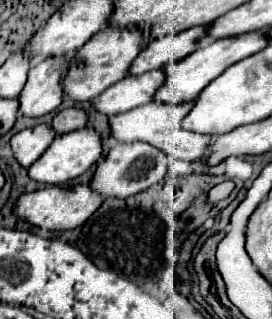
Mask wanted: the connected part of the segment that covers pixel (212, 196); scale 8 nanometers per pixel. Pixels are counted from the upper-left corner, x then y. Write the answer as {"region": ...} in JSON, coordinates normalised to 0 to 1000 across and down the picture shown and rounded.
{"region":[[[820,564],[813,577],[798,577],[798,583],[776,589],[776,602],[768,602],[768,627],[776,627],[776,633],[820,627],[820,621],[835,621],[835,614],[849,608],[849,596],[857,596],[857,571],[849,571],[849,564]]]}

